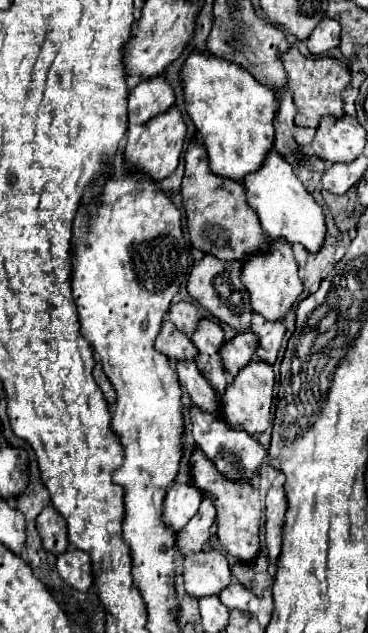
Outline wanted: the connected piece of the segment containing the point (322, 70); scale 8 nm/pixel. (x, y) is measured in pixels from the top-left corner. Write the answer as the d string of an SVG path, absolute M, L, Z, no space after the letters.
M290 46L290 50L284 54L284 70L288 74L288 88L294 94L294 104L298 108L298 114L294 118L296 126L308 126L316 128L320 118L330 116L344 116L342 110L342 90L350 82L350 70L344 62L334 58L306 58L298 52L296 46Z

